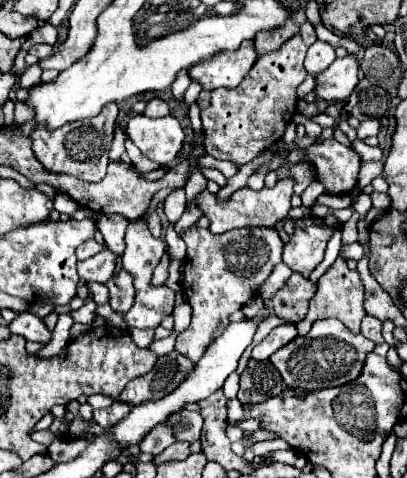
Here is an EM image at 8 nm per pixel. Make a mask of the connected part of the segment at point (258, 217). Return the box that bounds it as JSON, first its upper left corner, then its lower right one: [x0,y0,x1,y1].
[195,178,295,234]

